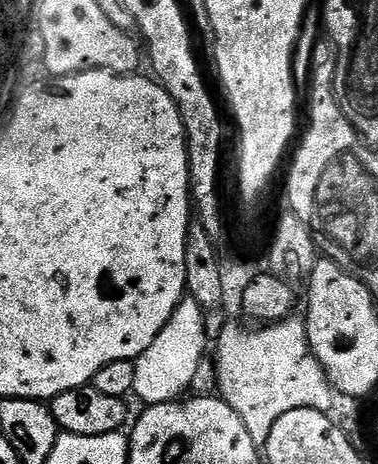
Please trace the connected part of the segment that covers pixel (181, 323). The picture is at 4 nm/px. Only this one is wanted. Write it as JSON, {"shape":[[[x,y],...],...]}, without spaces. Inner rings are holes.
{"shape":[[[190,295],[182,297],[163,329],[159,331],[159,335],[155,335],[155,341],[151,343],[151,347],[147,347],[147,351],[143,351],[143,355],[139,355],[136,359],[135,387],[132,392],[134,398],[138,397],[139,400],[145,401],[141,403],[146,406],[158,405],[184,398],[192,390],[195,371],[199,368],[199,363],[207,357],[207,349],[205,353],[205,315],[207,315],[206,310],[193,297]]]}

